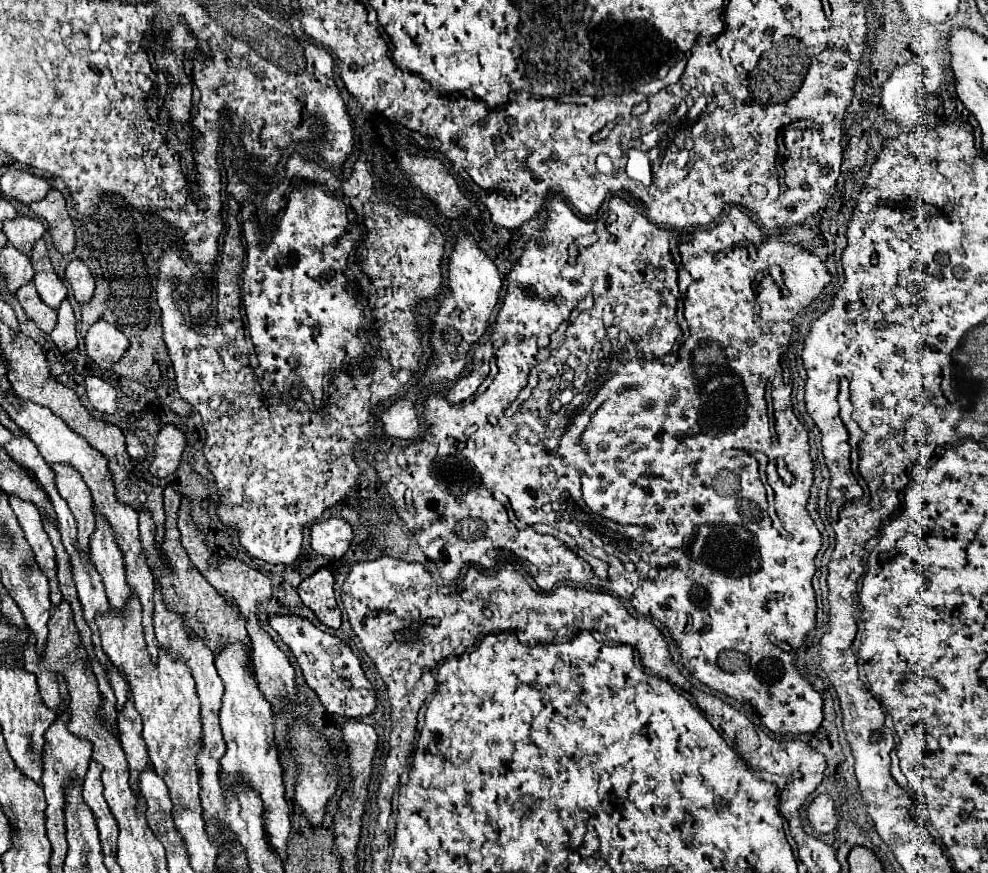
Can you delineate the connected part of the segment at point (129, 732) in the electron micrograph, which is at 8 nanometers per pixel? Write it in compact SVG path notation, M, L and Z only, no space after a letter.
M128 695L128 705L118 715L118 733L120 733L122 749L130 765L130 781L134 789L138 789L138 775L148 765L148 751L146 751L146 743L142 739L140 729L142 729L140 715L136 713L132 705L132 695Z

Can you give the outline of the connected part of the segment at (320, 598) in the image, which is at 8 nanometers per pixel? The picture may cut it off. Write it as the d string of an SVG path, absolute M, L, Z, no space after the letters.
M318 569L312 577L304 579L298 585L298 595L326 627L340 627L340 609L334 599L334 575L328 569Z

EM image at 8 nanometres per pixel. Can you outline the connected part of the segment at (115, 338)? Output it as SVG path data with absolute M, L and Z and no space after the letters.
M98 321L88 329L84 345L88 357L94 363L98 363L102 369L110 369L116 361L120 361L120 357L128 349L128 339L114 325Z

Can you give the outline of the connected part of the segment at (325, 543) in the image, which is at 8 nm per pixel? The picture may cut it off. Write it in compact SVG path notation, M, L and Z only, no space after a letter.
M326 519L310 527L310 545L318 555L340 559L352 541L352 527L342 519Z

